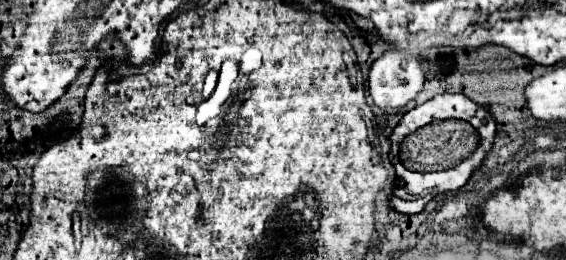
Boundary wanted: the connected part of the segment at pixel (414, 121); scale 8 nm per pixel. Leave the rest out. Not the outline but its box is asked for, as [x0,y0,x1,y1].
[392,94,490,138]

